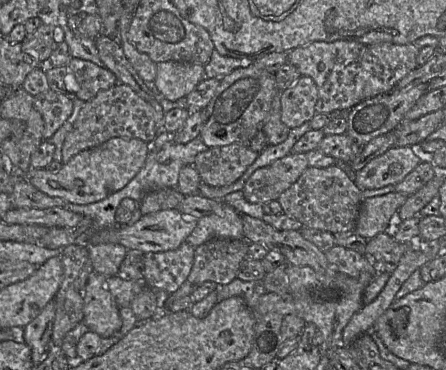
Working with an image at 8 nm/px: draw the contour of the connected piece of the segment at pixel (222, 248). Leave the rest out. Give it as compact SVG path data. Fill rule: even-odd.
M214 238L195 248L194 262L187 280L165 300L190 296L205 282L227 285L237 278L250 242L245 239Z

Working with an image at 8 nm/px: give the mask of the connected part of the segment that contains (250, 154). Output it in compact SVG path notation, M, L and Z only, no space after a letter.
M233 143L199 153L192 166L202 183L213 187L227 186L238 180L258 155L245 144Z

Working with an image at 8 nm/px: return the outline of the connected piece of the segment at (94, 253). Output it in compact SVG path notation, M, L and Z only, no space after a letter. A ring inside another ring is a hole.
M113 243L87 244L87 249L94 271L106 277L119 274L128 251L122 245Z

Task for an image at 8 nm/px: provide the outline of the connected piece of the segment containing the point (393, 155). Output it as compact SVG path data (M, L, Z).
M393 147L357 172L355 184L364 191L397 185L421 162L411 147Z

